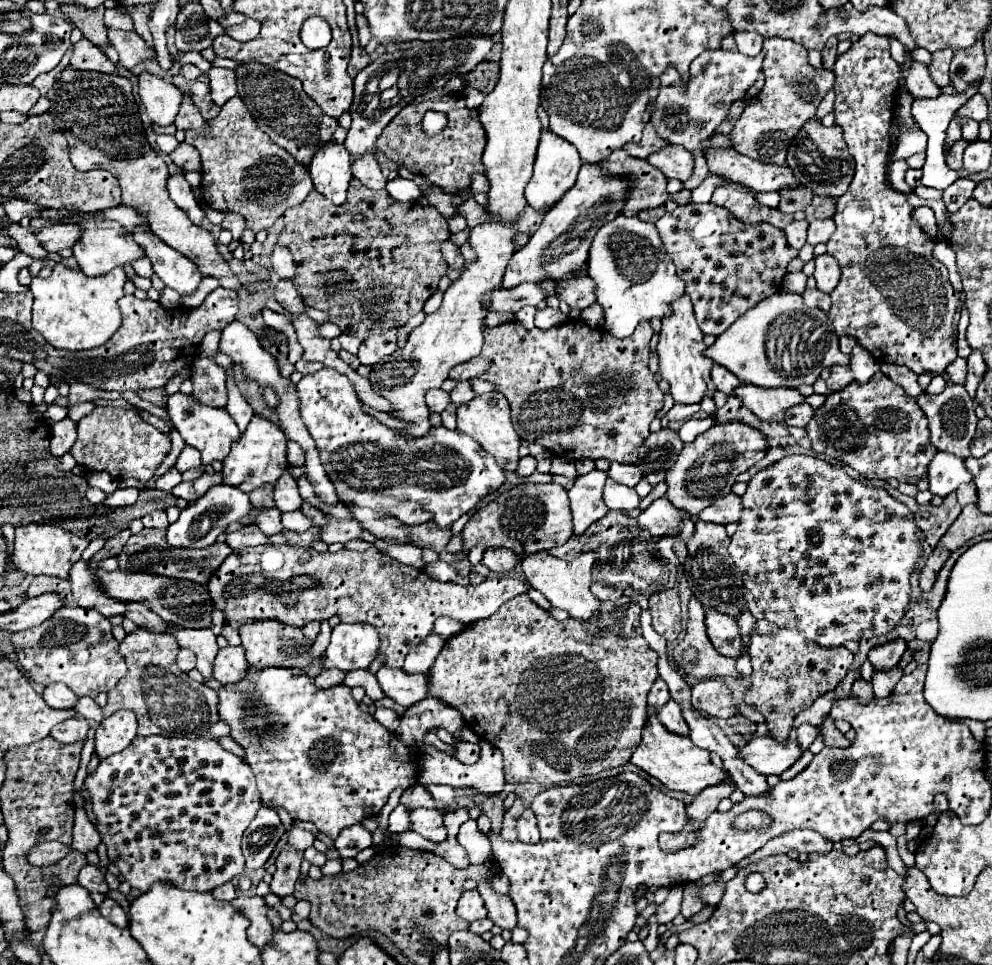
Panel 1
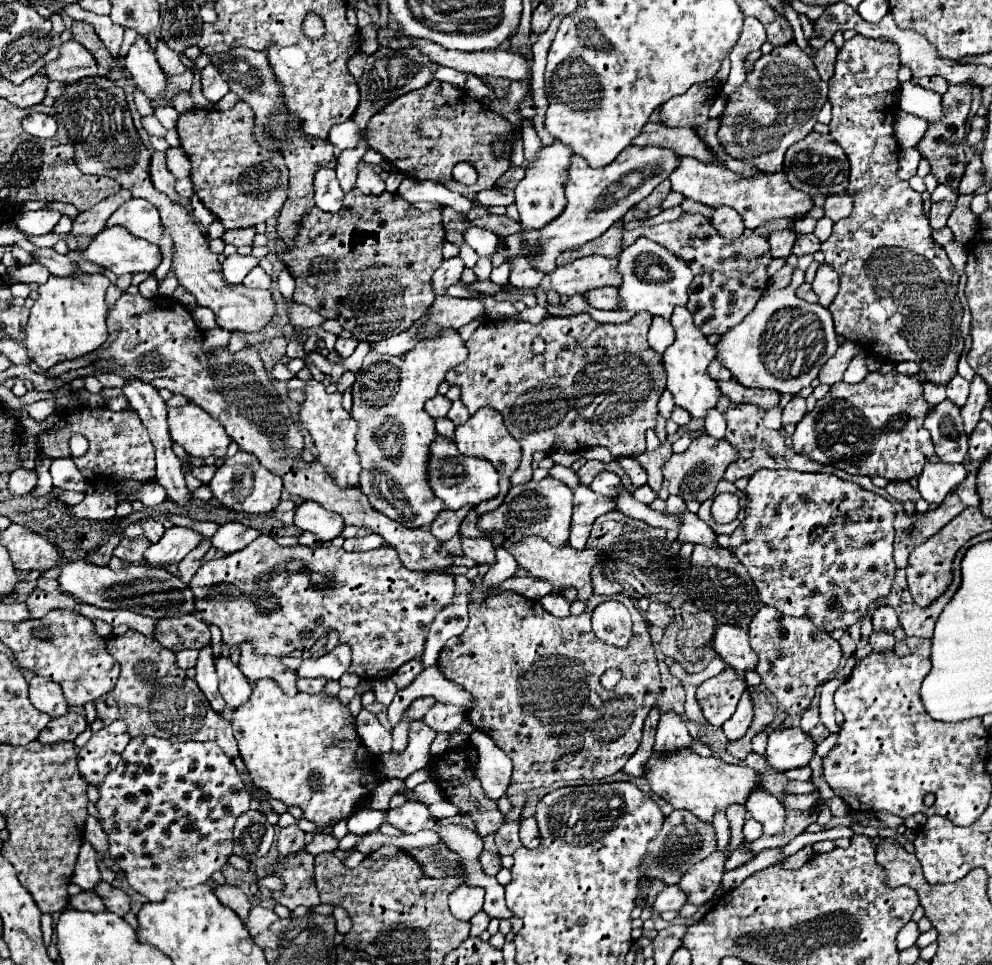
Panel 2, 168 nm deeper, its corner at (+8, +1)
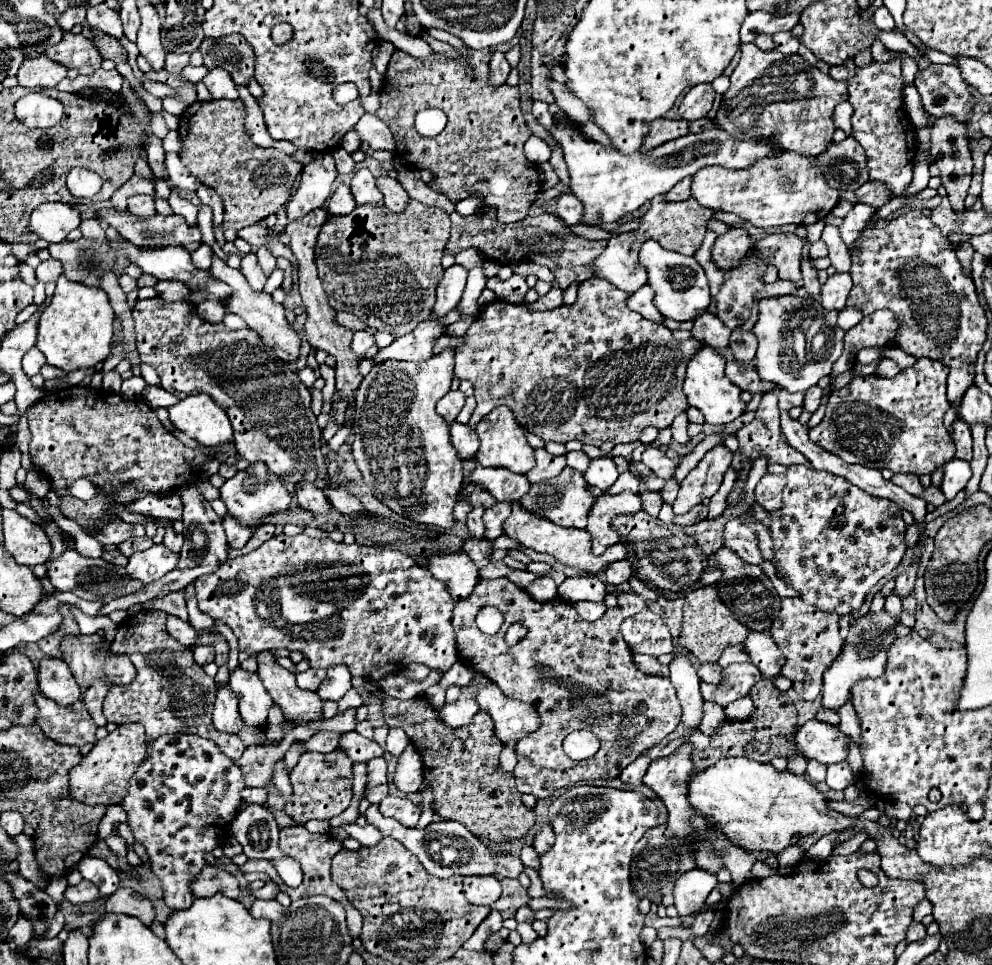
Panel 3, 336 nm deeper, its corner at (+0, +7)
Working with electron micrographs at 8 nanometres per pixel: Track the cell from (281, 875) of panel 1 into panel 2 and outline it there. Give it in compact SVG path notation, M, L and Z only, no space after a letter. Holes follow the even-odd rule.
M286 826L278 836L278 858L284 860L288 854L294 854L304 848L304 832L298 826Z

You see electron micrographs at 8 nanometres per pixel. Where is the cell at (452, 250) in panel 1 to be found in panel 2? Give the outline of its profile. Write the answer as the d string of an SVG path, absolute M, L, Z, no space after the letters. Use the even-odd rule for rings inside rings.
M454 256L450 260L442 260L440 268L432 276L432 288L436 296L444 296L446 290L454 284L458 284L464 270L464 262L460 256Z

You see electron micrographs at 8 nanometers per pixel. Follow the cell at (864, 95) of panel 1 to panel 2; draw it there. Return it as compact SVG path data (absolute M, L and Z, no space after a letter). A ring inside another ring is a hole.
M854 36L838 52L836 72L830 80L828 94L832 104L830 134L844 148L850 160L852 170L846 194L852 194L856 208L848 218L836 222L830 238L822 242L826 264L832 266L840 276L840 292L828 310L832 312L836 332L840 336L860 342L868 354L882 360L912 360L920 364L928 382L946 386L958 370L958 360L964 348L964 338L960 336L960 320L964 310L956 296L960 276L952 268L944 248L938 246L932 238L928 214L922 208L922 196L912 190L908 182L896 176L900 154L898 142L894 138L894 116L898 110L894 92L900 84L898 68L900 60L896 46L890 42Z

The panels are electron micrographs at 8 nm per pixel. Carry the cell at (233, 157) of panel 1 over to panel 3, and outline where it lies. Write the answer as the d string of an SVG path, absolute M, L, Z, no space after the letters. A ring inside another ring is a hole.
M242 100L194 102L180 116L184 142L182 162L202 184L214 188L224 202L224 228L246 228L276 214L288 200L302 166L276 148L256 146L244 128L246 108Z

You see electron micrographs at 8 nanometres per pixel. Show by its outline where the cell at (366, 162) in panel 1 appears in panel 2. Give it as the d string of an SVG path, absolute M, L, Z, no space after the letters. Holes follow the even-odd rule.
M364 166L364 168L358 172L356 188L362 190L364 194L372 194L372 196L380 196L380 194L386 190L386 188L384 188L384 182L380 180L380 176L378 176L370 166Z

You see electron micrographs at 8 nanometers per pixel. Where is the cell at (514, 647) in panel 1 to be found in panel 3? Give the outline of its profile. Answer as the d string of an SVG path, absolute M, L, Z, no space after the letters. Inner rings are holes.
M496 578L496 580L480 580L472 596L468 596L468 600L460 600L454 606L452 626L456 634L458 660L466 664L470 670L484 674L494 684L498 684L504 696L512 700L528 702L538 710L540 716L538 730L532 732L530 736L524 736L516 744L518 766L514 770L514 778L522 794L548 798L558 788L574 786L580 780L616 778L632 760L636 760L642 752L646 752L662 738L666 738L680 722L680 702L676 696L676 688L672 688L670 678L646 676L644 672L640 672L634 666L632 652L620 634L620 622L626 616L646 610L648 604L634 592L620 592L616 594L616 598L620 600L618 606L608 608L602 618L594 622L586 622L576 614L576 610L566 600L554 598L550 602L536 602L534 598L530 598L526 590L518 588L508 578ZM484 606L494 606L504 614L504 624L494 636L480 632L476 626L476 614ZM512 624L520 624L528 628L528 634L516 644L508 644L504 638L506 630ZM574 730L590 730L600 740L600 750L592 760L574 762L564 754L562 740Z

